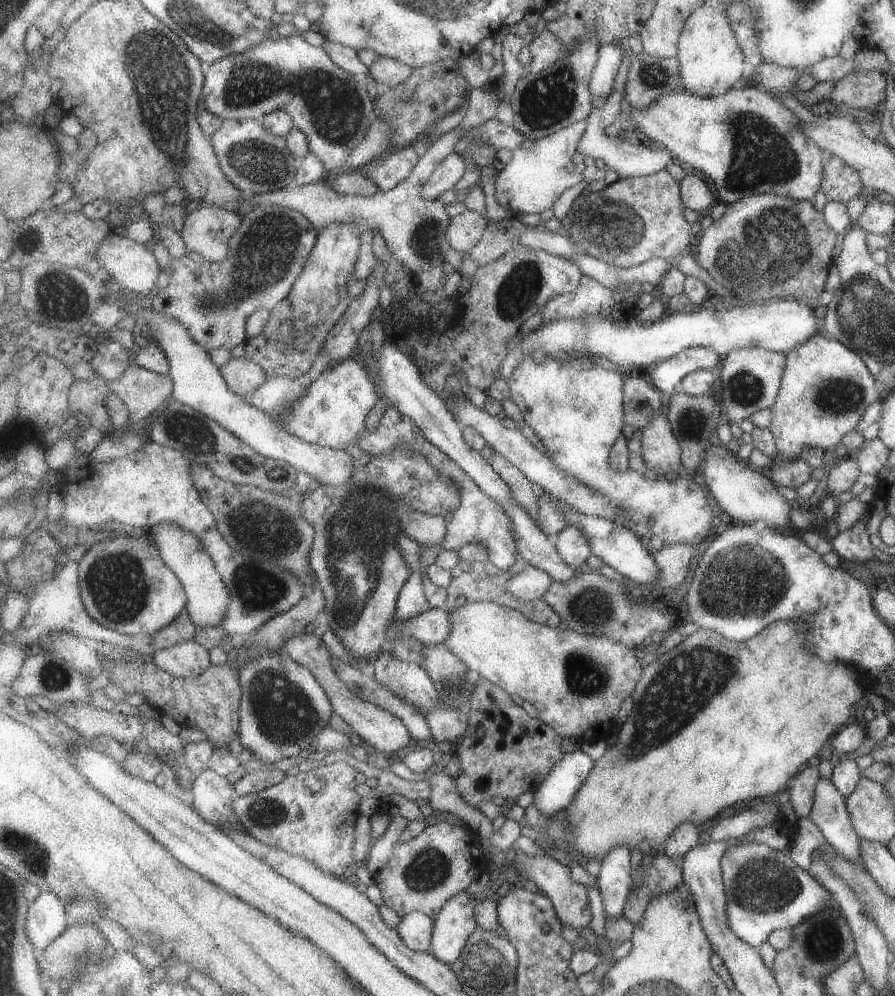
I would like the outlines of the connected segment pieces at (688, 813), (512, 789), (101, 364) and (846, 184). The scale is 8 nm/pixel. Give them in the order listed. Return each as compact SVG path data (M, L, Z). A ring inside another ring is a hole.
M783 620L769 626L769 630L763 630L757 634L757 638L751 638L749 642L731 642L719 633L699 629L689 635L679 645L666 653L659 655L652 663L644 667L644 674L639 684L632 692L632 698L637 702L633 706L633 712L625 726L620 728L619 738L611 746L607 747L600 759L595 761L588 780L576 794L575 801L561 814L559 818L568 825L570 836L573 838L574 850L587 859L601 859L617 846L629 846L631 850L639 848L639 844L645 840L650 846L651 852L661 851L669 834L683 822L693 822L703 827L709 820L719 816L725 808L735 806L737 802L745 803L745 800L765 800L767 796L775 796L777 792L783 792L783 788L801 772L801 766L807 764L811 758L822 757L830 740L847 724L847 720L854 714L853 704L861 698L861 678L859 672L853 672L851 666L843 662L831 662L825 664L815 654L805 650L803 634L807 630L807 624L797 624L795 620Z
M480 678L478 680L478 685L470 701L472 702L472 711L468 714L468 729L459 746L457 746L456 755L454 757L461 767L461 771L456 778L456 787L461 793L461 796L471 807L475 808L482 806L486 802L495 802L499 804L503 803L505 800L514 801L520 794L525 794L525 792L529 791L535 792L535 790L544 783L547 775L555 768L555 765L564 757L565 753L561 750L562 738L551 728L551 726L544 723L540 718L531 718L531 716L523 710L523 706L515 704L515 700L511 698L508 692L505 692L500 686L497 686L494 682L488 681L487 679Z
M107 338L97 345L96 355L91 362L94 372L101 374L108 381L118 379L131 364L131 352L123 343Z
M831 157L824 165L822 192L827 200L848 204L863 191L858 173L843 159Z

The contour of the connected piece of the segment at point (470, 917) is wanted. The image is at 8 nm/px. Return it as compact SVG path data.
M467 891L447 901L434 918L435 928L429 952L449 965L455 964L464 952L469 937L479 927L477 907L478 902Z

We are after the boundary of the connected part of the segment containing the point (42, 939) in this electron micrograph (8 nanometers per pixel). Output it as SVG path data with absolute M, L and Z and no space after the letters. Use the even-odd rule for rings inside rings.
M41 892L29 908L27 934L33 938L36 950L43 950L58 937L68 925L67 906L57 894Z

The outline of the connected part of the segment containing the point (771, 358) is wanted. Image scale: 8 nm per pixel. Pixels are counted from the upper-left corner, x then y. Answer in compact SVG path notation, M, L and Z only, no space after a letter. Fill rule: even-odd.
M753 347L733 351L723 358L717 390L726 421L739 423L745 418L751 418L757 411L775 404L786 371L787 357L781 351Z

